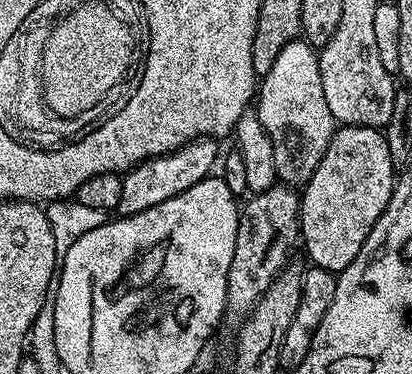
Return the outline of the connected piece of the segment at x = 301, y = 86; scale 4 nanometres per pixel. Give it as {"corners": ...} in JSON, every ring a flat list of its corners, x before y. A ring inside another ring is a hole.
{"corners":[[299,38,288,42,276,54,272,70,261,77,256,111,268,138,272,138,278,180,287,186,306,185,312,174,316,174,316,166,320,166,320,158,324,158,324,150,328,150,328,142,336,131,332,110,324,98,324,82,320,82,318,52,309,40]]}

